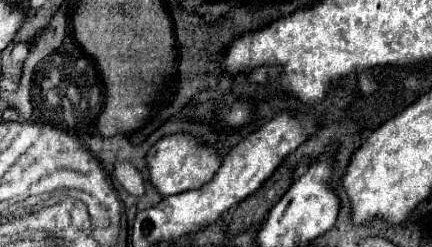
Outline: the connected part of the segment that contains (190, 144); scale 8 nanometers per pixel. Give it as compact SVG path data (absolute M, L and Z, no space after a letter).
M178 133L172 137L160 139L156 145L152 145L150 151L146 153L146 163L148 163L150 183L154 185L158 195L170 197L170 195L184 193L188 189L200 189L204 183L208 183L220 167L220 155L202 147L190 135Z

